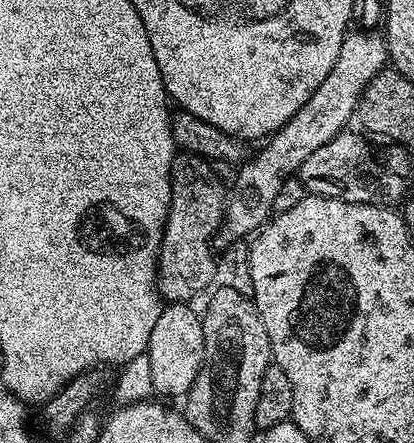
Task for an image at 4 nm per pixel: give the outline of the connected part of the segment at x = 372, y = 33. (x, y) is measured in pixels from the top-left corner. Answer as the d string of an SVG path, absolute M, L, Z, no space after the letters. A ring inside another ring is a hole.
M374 29L347 30L340 45L340 57L332 65L332 73L320 81L320 89L304 101L301 109L294 114L279 131L275 131L261 144L258 152L251 154L242 166L237 168L234 184L229 184L224 216L224 235L230 239L253 236L275 214L274 202L280 185L287 177L293 176L320 145L328 145L332 137L347 130L355 118L358 102L364 89L388 63L386 40Z

